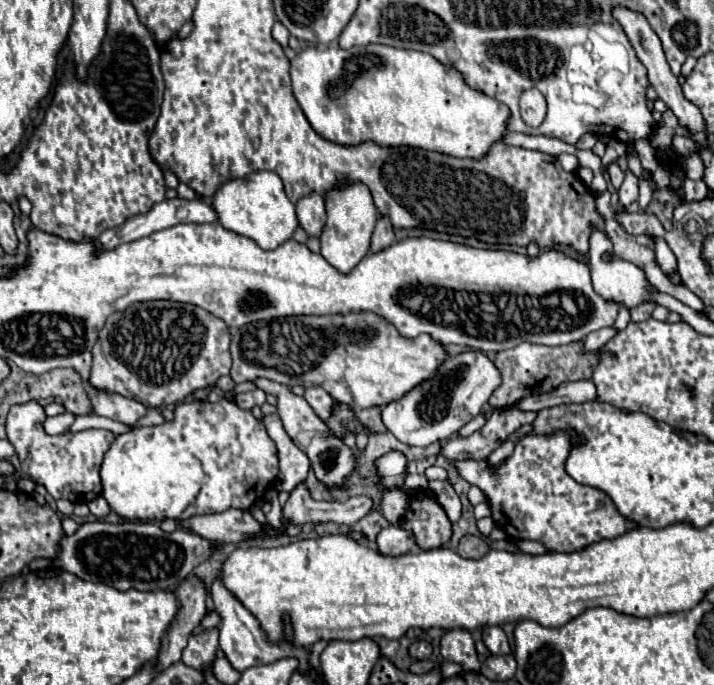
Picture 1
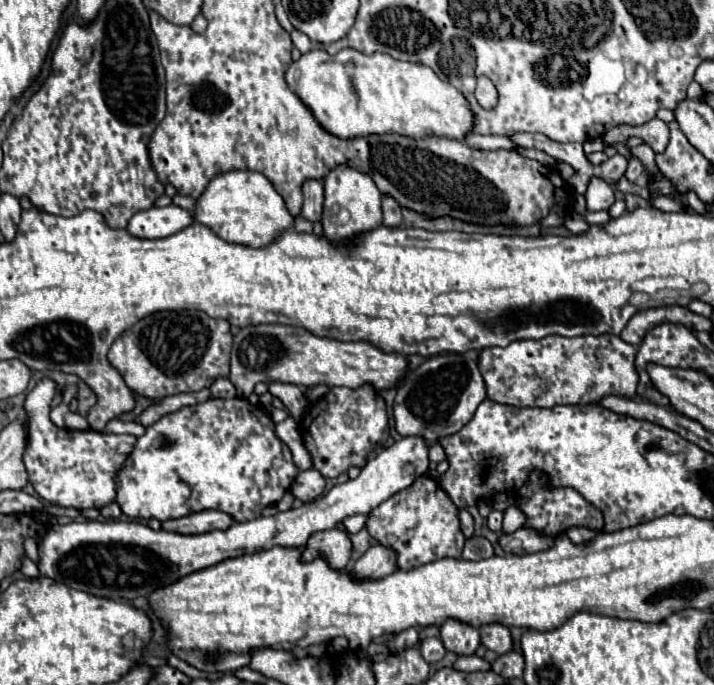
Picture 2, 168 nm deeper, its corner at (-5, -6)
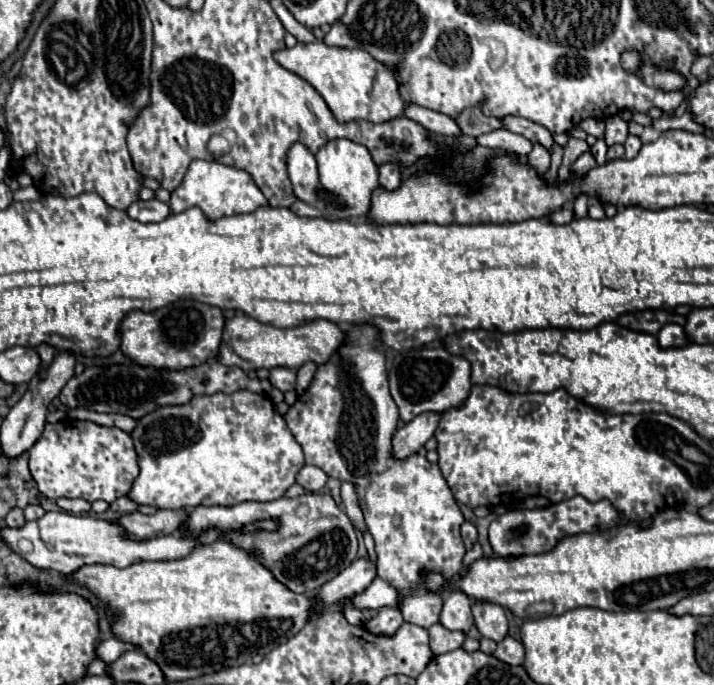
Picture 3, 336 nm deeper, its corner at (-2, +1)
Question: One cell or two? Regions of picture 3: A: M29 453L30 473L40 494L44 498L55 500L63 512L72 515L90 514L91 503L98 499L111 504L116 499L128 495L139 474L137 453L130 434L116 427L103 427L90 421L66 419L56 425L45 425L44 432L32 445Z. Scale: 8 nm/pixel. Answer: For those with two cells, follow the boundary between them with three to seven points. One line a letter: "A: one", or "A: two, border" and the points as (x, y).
A: two, border (55, 500), (62, 496), (68, 498), (81, 496), (90, 503)

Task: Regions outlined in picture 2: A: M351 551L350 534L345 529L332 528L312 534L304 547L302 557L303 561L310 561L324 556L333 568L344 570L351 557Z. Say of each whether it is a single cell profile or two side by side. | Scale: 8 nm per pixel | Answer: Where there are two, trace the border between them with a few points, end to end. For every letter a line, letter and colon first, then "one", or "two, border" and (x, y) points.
A: one

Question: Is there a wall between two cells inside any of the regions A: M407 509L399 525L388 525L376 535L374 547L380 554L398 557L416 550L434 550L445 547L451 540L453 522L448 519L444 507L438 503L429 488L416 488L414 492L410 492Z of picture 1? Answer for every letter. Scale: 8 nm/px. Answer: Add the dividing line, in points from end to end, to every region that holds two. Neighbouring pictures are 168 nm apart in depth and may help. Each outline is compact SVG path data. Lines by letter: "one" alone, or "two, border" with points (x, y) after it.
A: two, border (398, 526), (403, 527), (410, 533), (417, 549)

